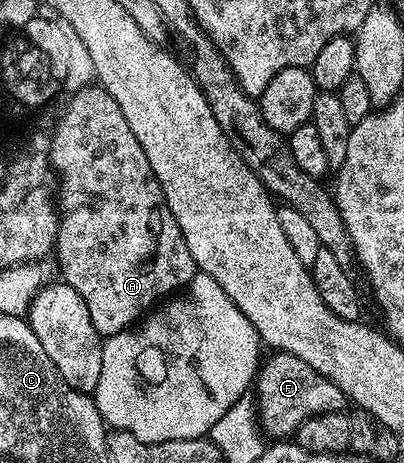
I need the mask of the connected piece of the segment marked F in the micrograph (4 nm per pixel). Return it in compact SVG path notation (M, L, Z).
M275 352L270 355L272 358L262 363L257 375L257 390L259 386L259 398L257 397L257 413L264 435L275 440L287 440L298 435L303 422L309 420L314 414L337 414L348 409L349 399L333 380L321 376L317 368L309 368L305 360L297 360L297 356Z

